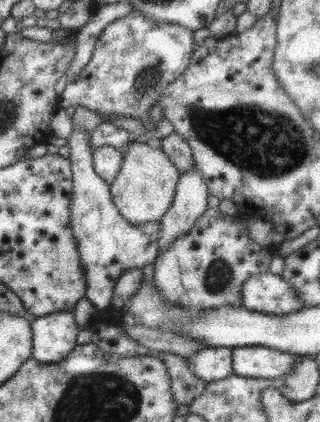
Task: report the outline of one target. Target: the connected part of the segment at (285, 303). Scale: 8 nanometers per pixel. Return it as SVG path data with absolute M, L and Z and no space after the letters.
M269 272L243 280L240 298L244 308L264 314L288 314L304 307L294 288L279 275Z

